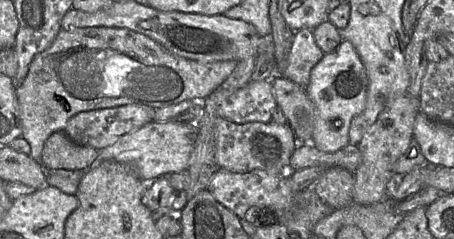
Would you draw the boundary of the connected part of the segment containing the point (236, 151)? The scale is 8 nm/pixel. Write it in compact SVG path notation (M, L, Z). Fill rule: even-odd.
M217 117L216 127L216 162L219 169L230 172L244 173L255 169L269 173L280 173L283 166L288 165L290 157L299 145L299 141L291 127L275 122L249 122L238 124Z

